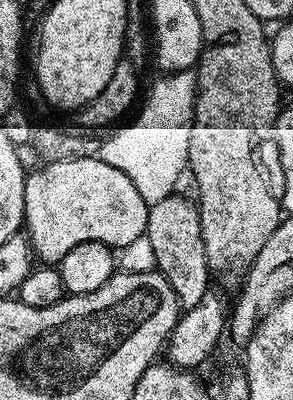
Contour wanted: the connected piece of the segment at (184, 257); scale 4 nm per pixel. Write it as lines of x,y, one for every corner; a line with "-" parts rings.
180,195
159,199
159,203
149,207
145,228
145,235
149,237
152,250
155,251
156,268
165,276
167,283
171,283
178,306
185,311
195,307
211,289
207,251
201,238
201,211
190,198
189,201

